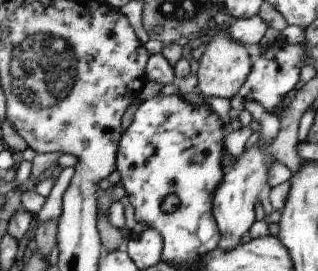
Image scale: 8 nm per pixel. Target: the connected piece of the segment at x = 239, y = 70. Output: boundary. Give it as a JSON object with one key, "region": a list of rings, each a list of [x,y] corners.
{"region":[[[226,30],[218,31],[211,37],[205,45],[204,52],[200,55],[195,91],[204,98],[212,96],[230,99],[246,79],[251,68],[251,62],[247,47],[244,44],[233,40]]]}

